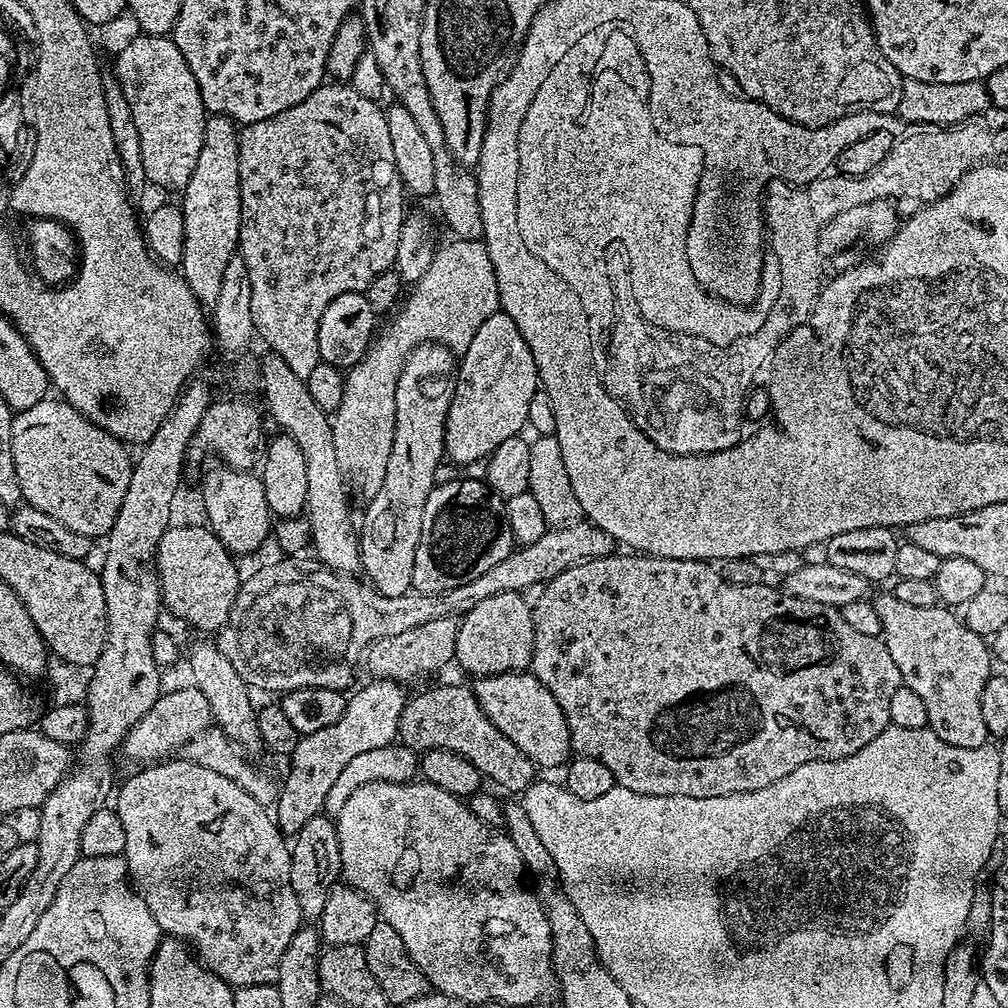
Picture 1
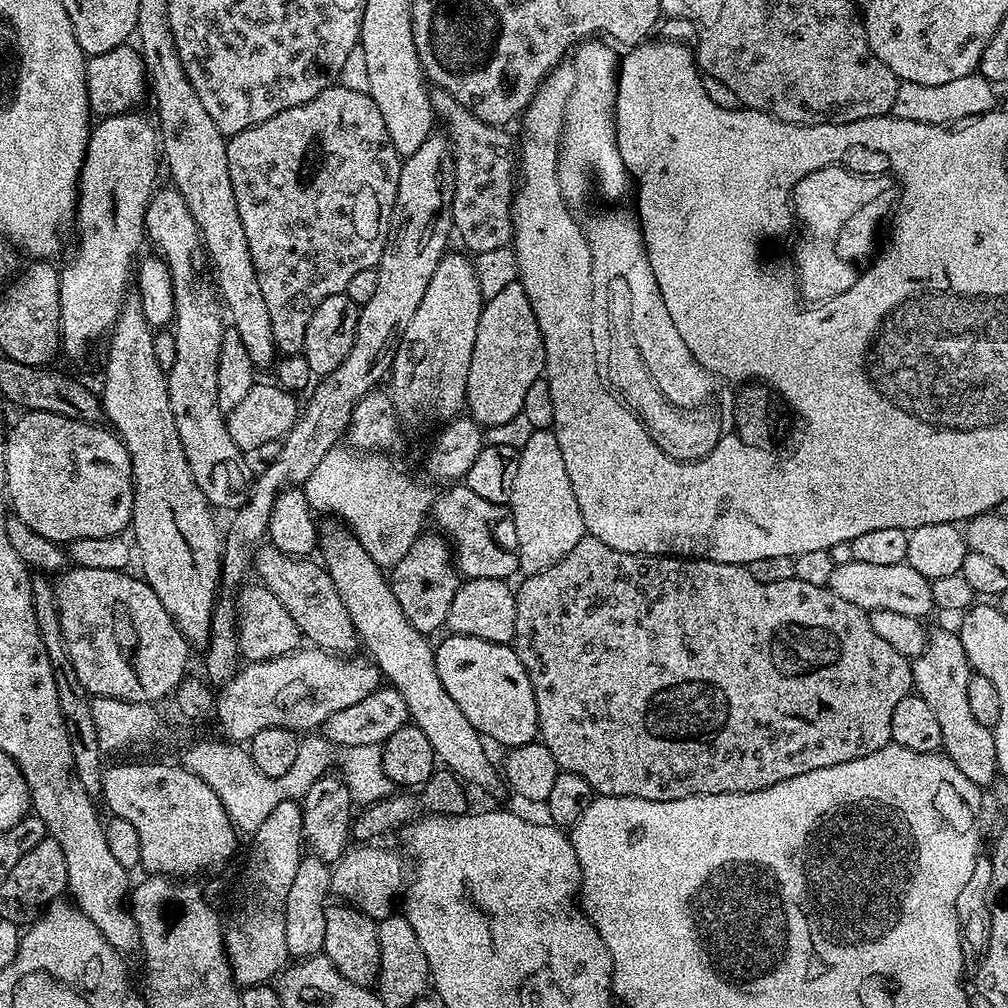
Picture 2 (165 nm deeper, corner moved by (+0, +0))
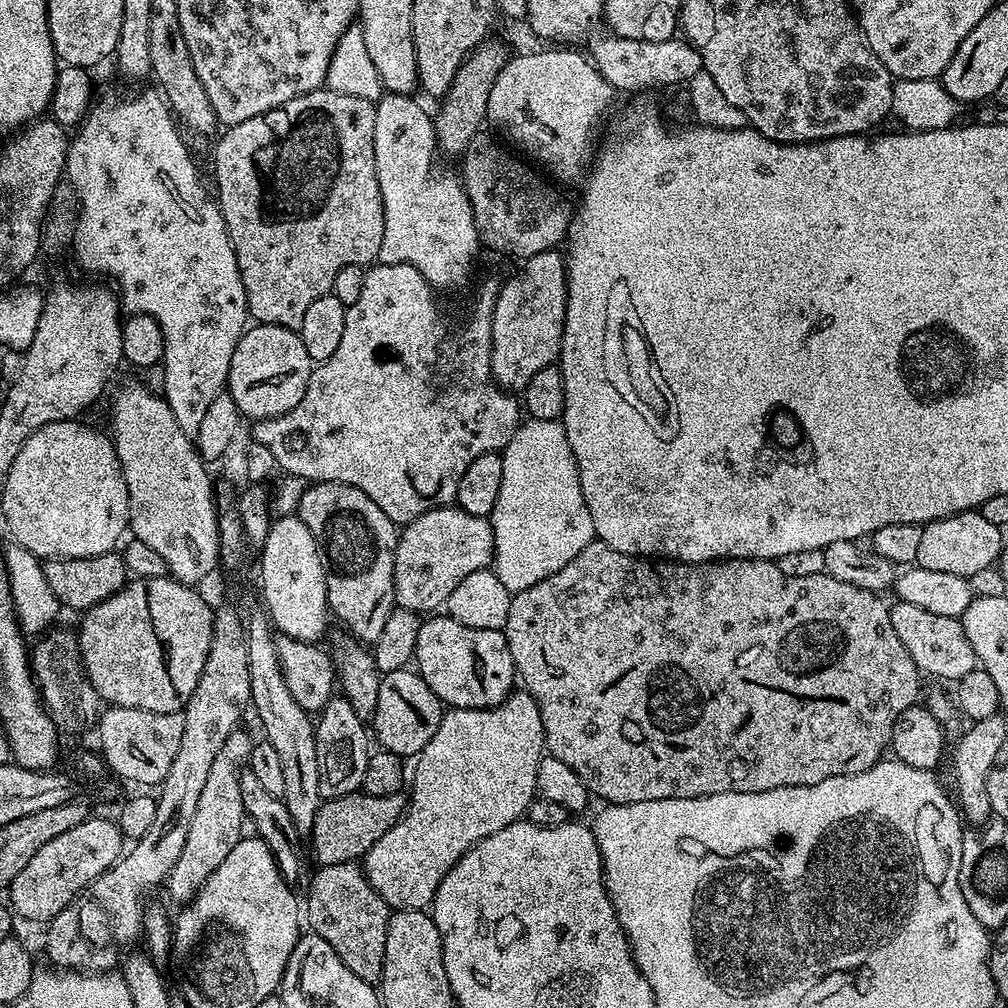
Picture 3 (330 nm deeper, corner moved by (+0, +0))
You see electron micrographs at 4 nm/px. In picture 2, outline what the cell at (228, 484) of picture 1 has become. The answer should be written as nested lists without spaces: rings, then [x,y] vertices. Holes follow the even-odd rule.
[[[161,187],[149,202],[144,215],[144,231],[147,243],[152,243],[162,257],[174,286],[176,345],[171,357],[172,366],[166,372],[170,410],[174,414],[186,462],[190,462],[194,482],[209,504],[217,509],[235,510],[247,500],[254,472],[248,469],[244,461],[247,460],[245,453],[241,452],[234,438],[230,438],[225,413],[218,406],[219,348],[222,346],[226,320],[217,293],[210,292],[200,278],[202,241],[198,226],[180,193],[175,187],[167,187]]]

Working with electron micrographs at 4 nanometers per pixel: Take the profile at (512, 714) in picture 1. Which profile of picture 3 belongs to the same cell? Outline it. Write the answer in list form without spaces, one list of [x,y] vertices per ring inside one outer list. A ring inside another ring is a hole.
[[[447,614],[429,615],[421,623],[414,668],[448,708],[493,708],[513,691],[512,680],[517,679],[503,631],[462,626]]]

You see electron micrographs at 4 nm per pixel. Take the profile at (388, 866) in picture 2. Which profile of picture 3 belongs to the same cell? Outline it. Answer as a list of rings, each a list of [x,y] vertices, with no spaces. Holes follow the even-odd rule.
[[[523,690],[513,691],[501,704],[496,704],[493,708],[448,708],[445,711],[438,730],[434,730],[434,738],[430,738],[428,745],[421,750],[419,756],[415,757],[416,769],[413,772],[411,769],[410,772],[412,800],[410,796],[410,803],[407,805],[404,815],[401,816],[400,821],[393,828],[386,830],[386,834],[382,834],[382,838],[378,838],[378,842],[373,843],[370,850],[362,857],[362,867],[370,886],[374,886],[376,893],[388,903],[389,909],[427,909],[431,905],[442,878],[446,878],[446,874],[455,866],[458,858],[462,858],[462,854],[466,854],[482,838],[510,826],[515,820],[521,819],[527,813],[528,807],[537,795],[536,774],[540,765],[540,758],[545,755],[545,752],[542,714],[538,714],[538,702],[534,702],[534,698],[529,692]]]

